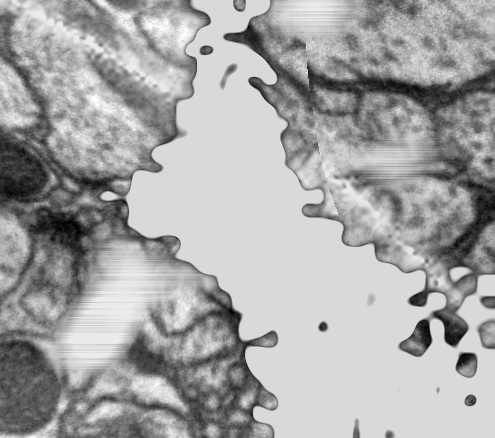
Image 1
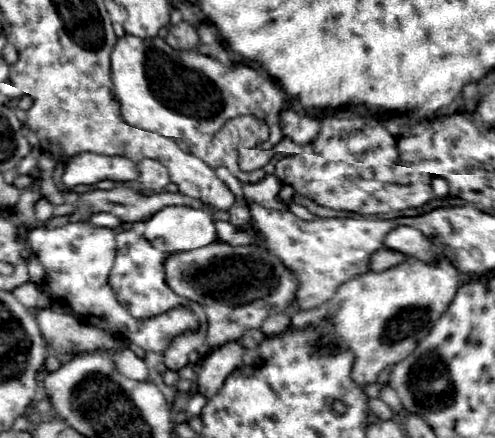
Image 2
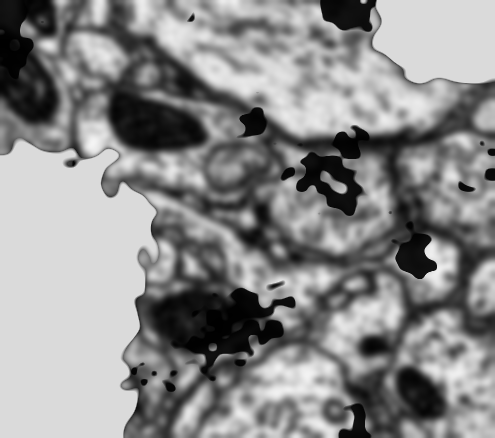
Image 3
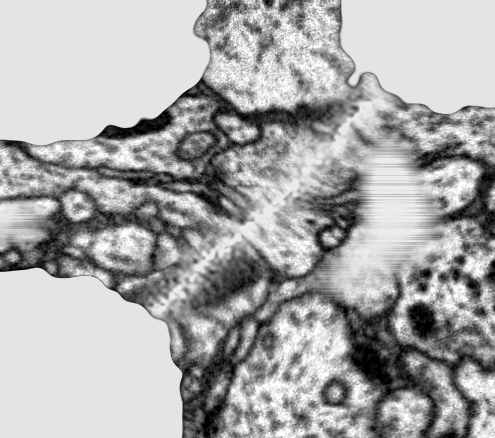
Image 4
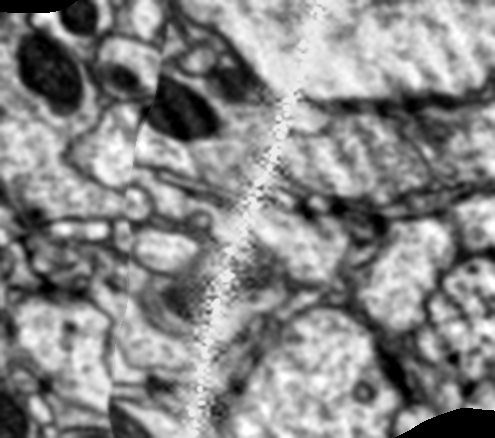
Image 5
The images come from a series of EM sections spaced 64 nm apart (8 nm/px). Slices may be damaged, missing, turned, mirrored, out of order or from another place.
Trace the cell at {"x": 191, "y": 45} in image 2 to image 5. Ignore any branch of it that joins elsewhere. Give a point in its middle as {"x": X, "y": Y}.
{"x": 200, "y": 60}

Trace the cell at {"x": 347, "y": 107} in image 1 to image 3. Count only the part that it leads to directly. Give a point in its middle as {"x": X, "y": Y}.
{"x": 292, "y": 157}

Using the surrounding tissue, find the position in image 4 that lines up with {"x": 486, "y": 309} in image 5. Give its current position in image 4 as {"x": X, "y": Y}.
{"x": 453, "y": 272}

